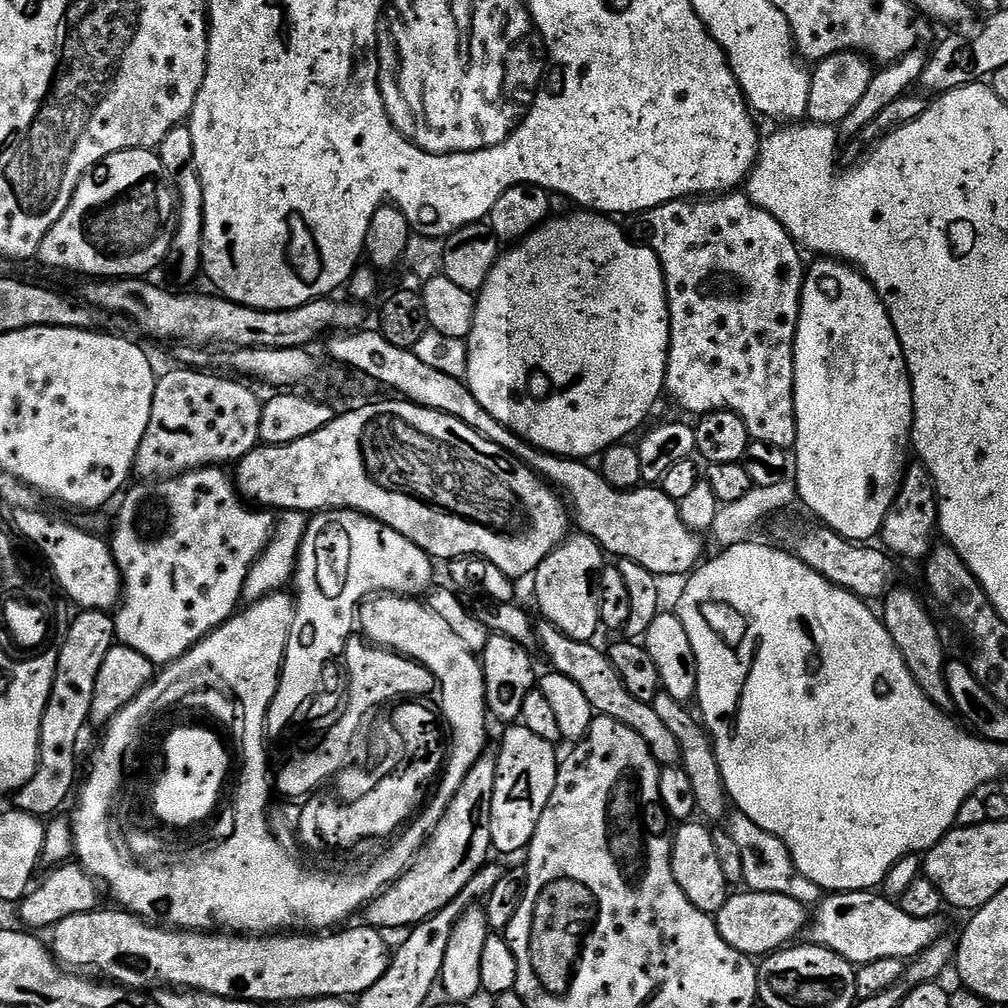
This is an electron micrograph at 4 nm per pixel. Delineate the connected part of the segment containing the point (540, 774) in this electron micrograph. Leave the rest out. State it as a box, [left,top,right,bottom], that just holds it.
[490,726,558,853]

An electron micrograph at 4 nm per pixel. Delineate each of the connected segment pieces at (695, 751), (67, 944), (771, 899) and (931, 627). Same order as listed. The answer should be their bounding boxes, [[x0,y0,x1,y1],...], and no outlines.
[[651,690,730,821],[50,910,390,1006],[714,890,810,958],[882,587,952,710]]

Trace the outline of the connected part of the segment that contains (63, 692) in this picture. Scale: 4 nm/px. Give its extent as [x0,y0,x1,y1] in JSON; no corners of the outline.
[14,608,117,817]

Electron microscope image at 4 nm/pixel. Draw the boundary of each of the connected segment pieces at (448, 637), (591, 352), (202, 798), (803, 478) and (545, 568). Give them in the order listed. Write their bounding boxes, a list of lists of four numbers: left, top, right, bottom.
[[356,593,490,787],[468,214,668,458],[156,726,231,830],[794,258,912,542],[535,534,606,641]]

